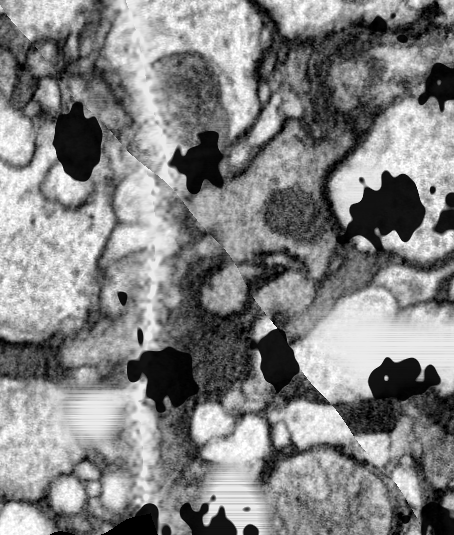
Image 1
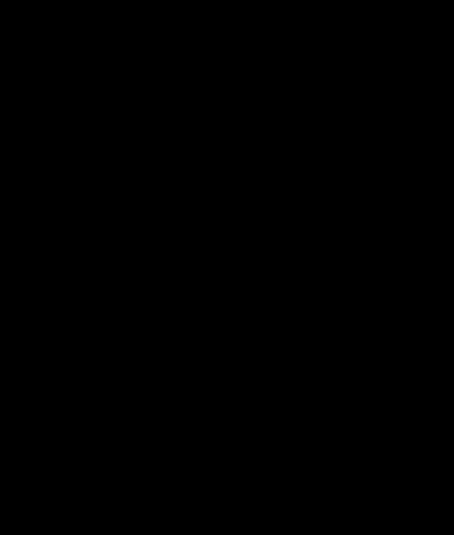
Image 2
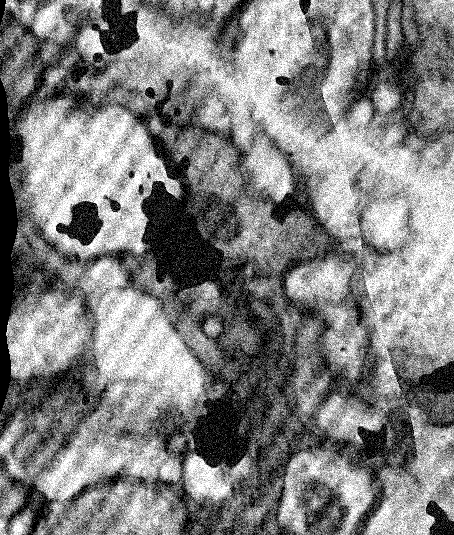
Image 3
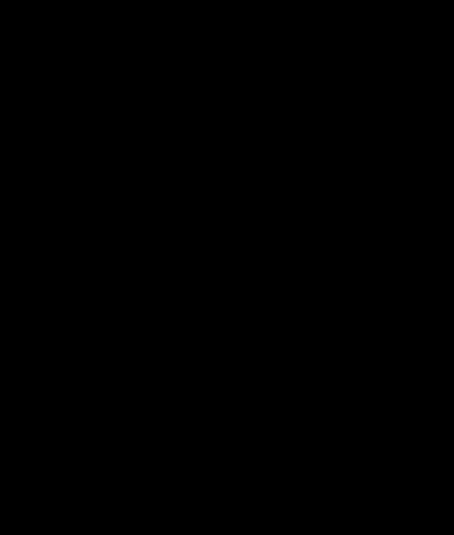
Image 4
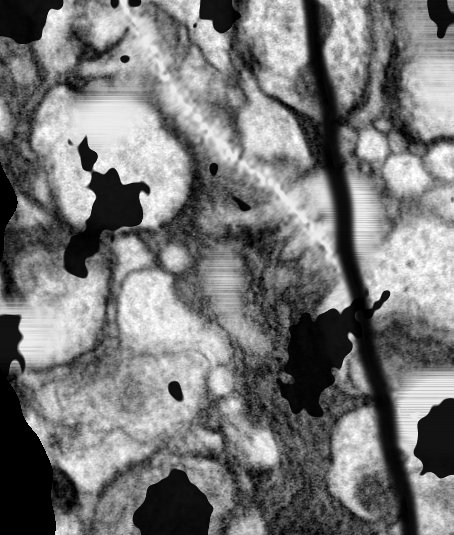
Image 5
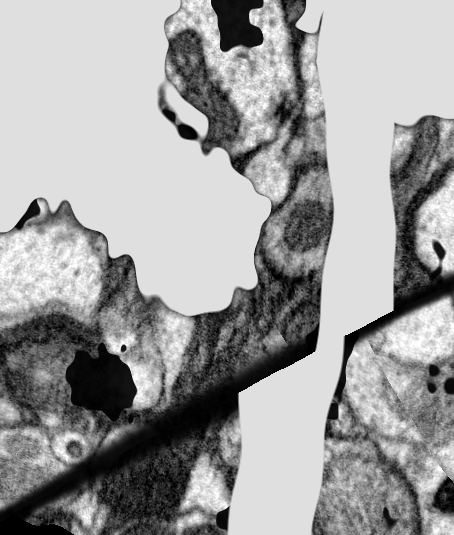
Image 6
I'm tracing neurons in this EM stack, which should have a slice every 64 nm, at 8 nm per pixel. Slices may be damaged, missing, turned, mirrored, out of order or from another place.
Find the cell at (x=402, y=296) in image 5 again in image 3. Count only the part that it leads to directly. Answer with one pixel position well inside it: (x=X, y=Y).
(x=451, y=291)

